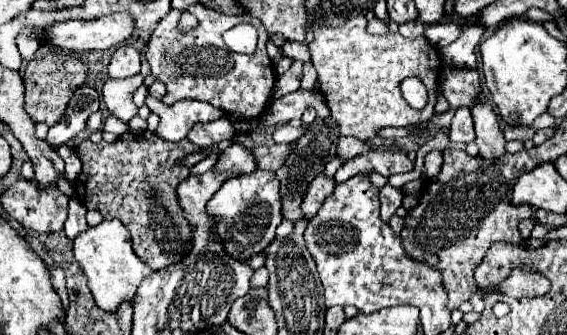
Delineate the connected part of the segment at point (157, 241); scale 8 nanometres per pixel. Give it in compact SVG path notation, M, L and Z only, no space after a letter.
M129 130L127 134L119 136L115 142L99 142L93 144L91 140L83 140L75 152L83 162L83 170L75 180L75 192L81 204L87 210L99 210L103 218L111 220L117 218L123 222L123 226L131 232L133 238L133 250L135 254L151 266L151 270L163 270L171 264L181 262L193 248L193 228L191 224L183 218L183 210L177 200L177 186L191 174L191 166L183 166L181 160L189 154L199 152L201 148L191 144L187 138L181 142L167 142L159 138L155 132L145 130L145 132L133 132Z

